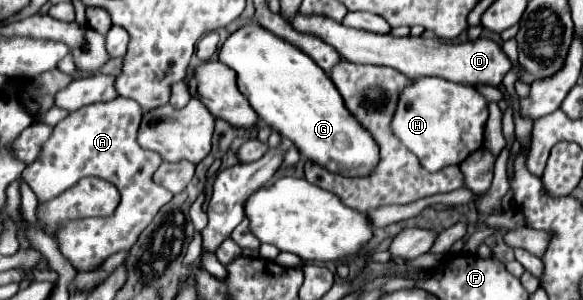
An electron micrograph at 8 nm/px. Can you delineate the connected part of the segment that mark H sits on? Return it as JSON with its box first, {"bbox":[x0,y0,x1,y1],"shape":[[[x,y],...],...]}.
{"bbox":[393,77,487,171],"shape":[[[419,77],[411,87],[401,91],[393,129],[401,143],[417,155],[427,171],[439,171],[449,165],[459,165],[483,145],[487,117],[487,101],[475,87],[441,77]]]}

